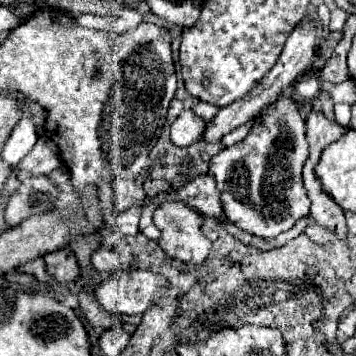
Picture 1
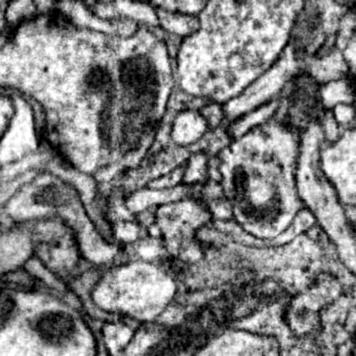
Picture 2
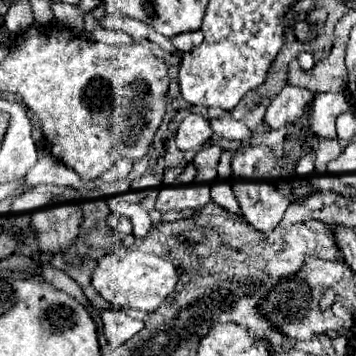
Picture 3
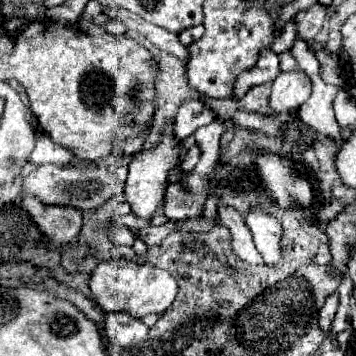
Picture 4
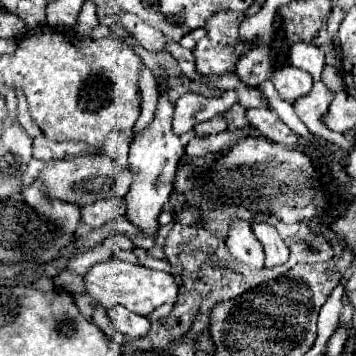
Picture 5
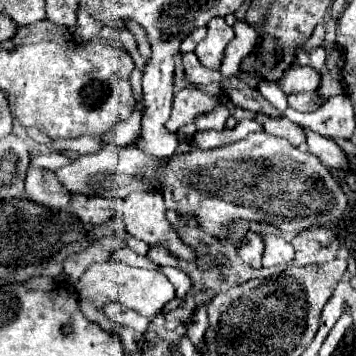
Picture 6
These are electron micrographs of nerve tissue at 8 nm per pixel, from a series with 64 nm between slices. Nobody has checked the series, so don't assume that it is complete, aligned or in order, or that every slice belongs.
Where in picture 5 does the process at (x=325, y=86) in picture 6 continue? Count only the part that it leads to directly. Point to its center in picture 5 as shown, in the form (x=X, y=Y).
(x=332, y=77)

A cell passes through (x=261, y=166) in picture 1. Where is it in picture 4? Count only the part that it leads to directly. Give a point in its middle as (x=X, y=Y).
(x=266, y=228)

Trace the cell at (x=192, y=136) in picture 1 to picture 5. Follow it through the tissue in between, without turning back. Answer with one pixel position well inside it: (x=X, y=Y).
(x=192, y=109)

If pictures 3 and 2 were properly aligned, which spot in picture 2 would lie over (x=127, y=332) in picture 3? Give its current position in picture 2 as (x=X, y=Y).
(x=128, y=339)

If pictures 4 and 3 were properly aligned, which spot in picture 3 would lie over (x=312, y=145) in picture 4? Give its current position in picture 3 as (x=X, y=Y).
(x=313, y=159)

